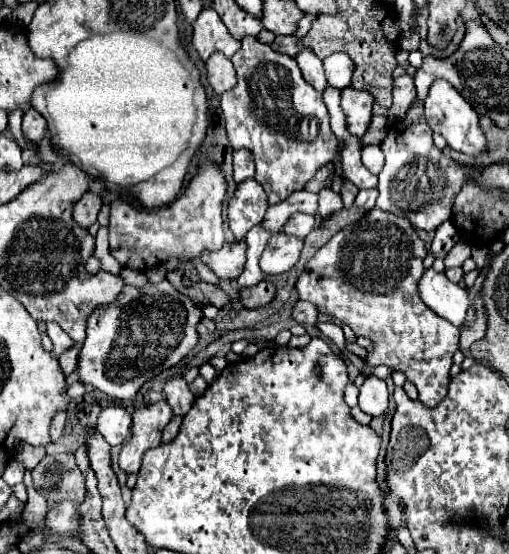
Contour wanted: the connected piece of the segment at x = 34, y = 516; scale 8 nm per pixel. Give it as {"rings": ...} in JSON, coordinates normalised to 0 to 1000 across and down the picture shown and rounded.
{"rings":[[[51,850],[45,870],[55,890],[55,903],[47,924],[45,939],[61,957],[88,953],[88,930],[94,924],[92,904],[67,881],[61,850]]]}

